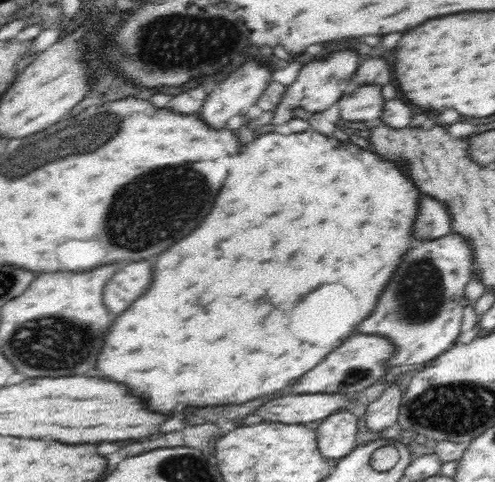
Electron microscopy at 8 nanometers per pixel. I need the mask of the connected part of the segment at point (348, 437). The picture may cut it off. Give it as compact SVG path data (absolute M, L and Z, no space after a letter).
M348 411L324 419L315 431L317 445L327 459L340 460L360 446L358 418Z

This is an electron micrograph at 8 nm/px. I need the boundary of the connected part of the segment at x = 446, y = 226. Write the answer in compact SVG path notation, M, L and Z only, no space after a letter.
M426 197L416 226L416 236L434 240L454 232L454 227L455 216L451 211L449 200Z

